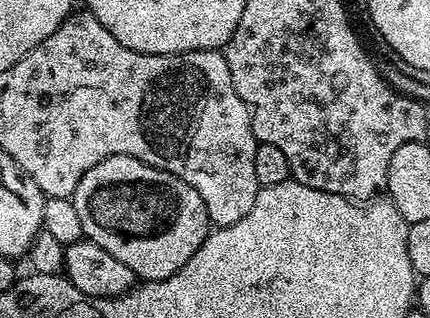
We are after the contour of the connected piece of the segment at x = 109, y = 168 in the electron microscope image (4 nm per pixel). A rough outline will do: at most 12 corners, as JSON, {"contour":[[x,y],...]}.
{"contour":[[133,157],[82,175],[84,237],[141,282],[210,232],[190,183]]}

